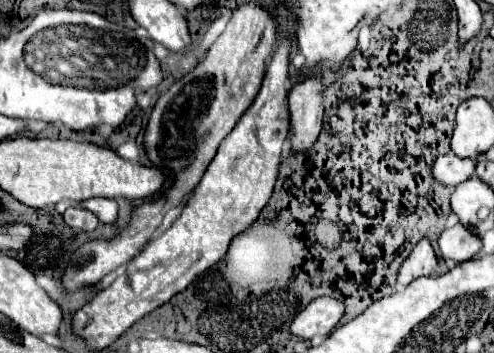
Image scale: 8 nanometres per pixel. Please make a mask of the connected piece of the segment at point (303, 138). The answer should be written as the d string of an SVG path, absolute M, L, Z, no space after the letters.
M321 78L301 80L289 94L289 122L291 154L307 152L315 144L323 122L323 84Z

